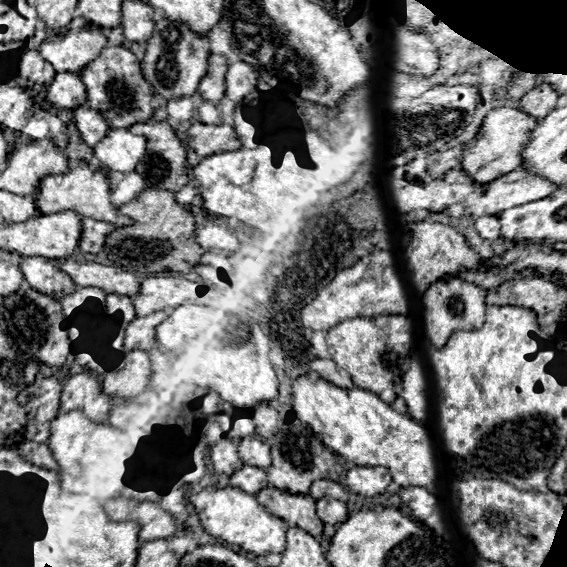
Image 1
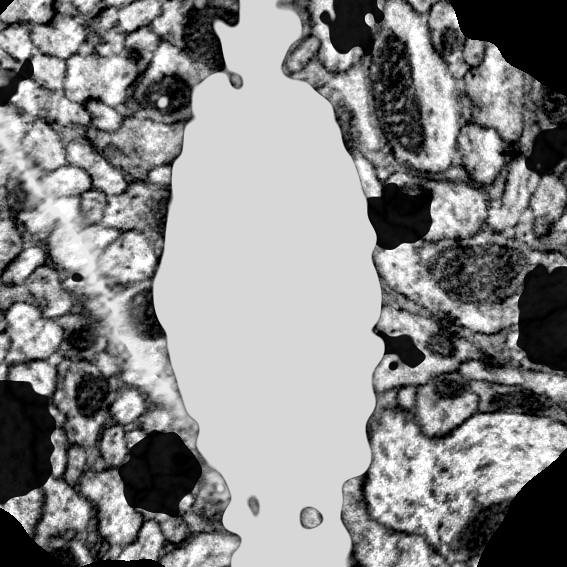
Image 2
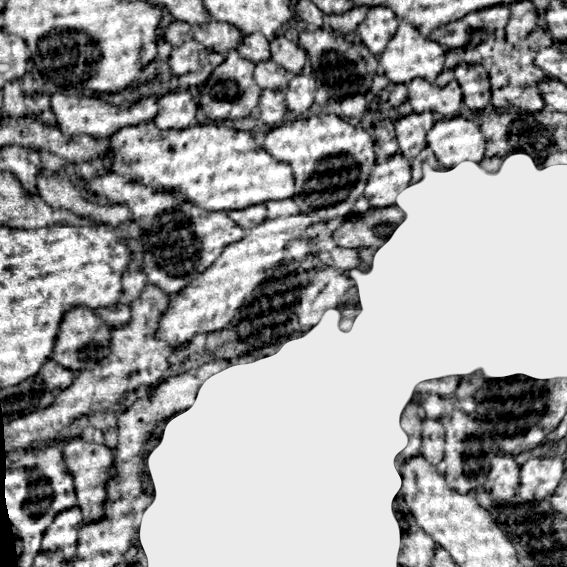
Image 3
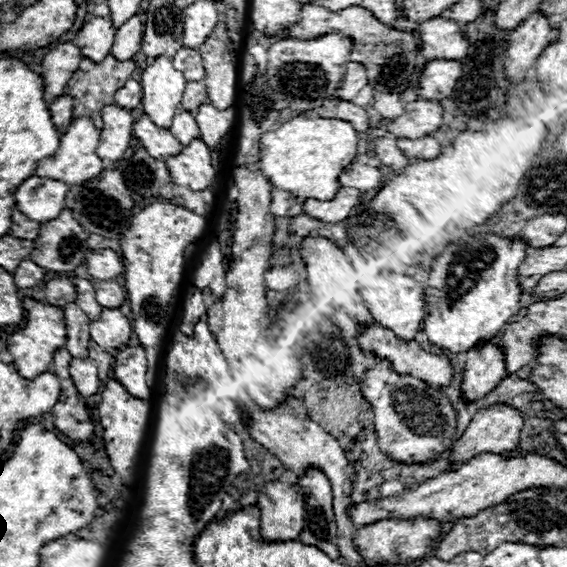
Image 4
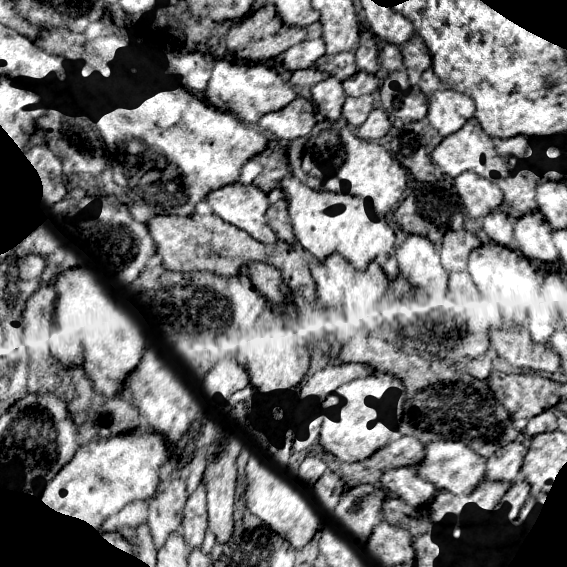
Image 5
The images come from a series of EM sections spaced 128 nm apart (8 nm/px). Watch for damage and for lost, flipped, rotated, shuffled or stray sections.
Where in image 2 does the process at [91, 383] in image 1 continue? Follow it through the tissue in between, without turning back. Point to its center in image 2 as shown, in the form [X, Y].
[43, 282]

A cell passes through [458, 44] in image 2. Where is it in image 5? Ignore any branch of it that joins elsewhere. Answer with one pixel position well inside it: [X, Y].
[194, 524]

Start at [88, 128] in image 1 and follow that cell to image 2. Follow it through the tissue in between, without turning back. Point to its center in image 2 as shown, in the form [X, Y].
[143, 41]

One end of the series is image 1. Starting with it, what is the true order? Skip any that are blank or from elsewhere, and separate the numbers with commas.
1, 3, 2, 4, 5

